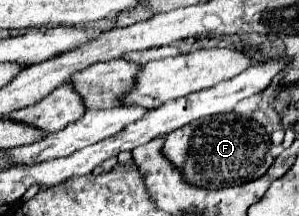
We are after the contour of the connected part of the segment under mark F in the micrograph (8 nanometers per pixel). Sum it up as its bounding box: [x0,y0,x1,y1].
[163,115,273,189]

